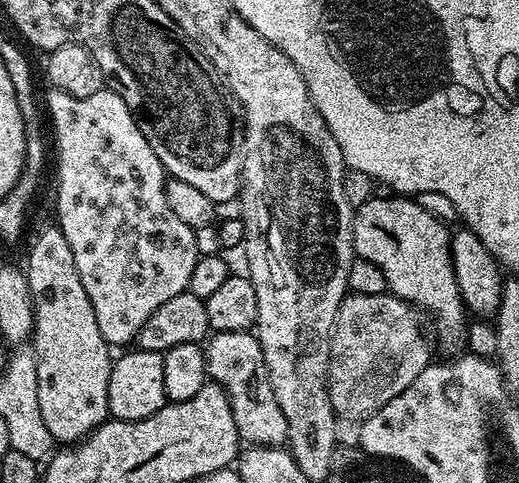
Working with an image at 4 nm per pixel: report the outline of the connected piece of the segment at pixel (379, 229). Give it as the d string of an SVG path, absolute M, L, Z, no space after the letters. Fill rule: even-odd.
M387 195L391 197L372 196L370 201L358 206L353 213L353 243L355 255L369 259L385 275L385 283L394 297L408 301L424 314L431 313L435 320L435 333L443 345L462 346L465 341L465 330L469 324L468 314L463 307L461 291L457 287L457 275L453 271L451 258L450 228L446 229L429 210L418 205L418 200L407 195Z

